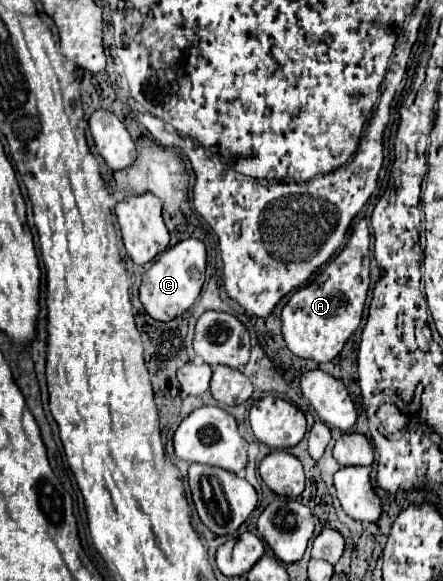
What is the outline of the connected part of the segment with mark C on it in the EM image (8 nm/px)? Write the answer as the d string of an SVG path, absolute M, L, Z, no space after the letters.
M189 238L165 250L153 262L153 266L143 276L143 282L139 288L139 300L143 302L147 314L153 320L169 322L181 316L197 300L203 280L205 280L205 246L201 240Z

